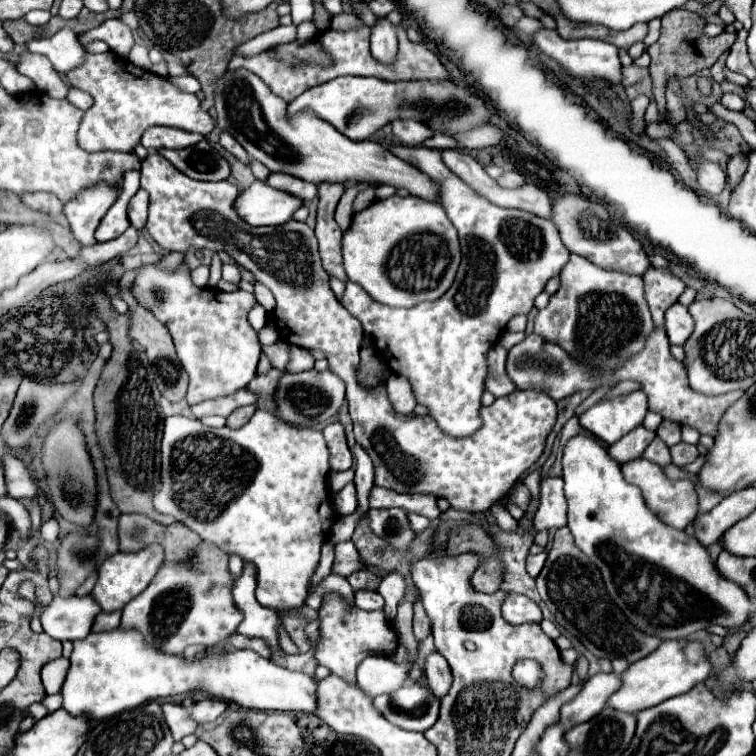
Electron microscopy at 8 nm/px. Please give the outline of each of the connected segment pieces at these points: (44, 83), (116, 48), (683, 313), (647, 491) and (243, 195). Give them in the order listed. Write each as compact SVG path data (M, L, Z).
M26 54L22 56L22 60L18 62L16 70L24 76L28 76L36 88L52 98L66 98L68 92L68 84L64 84L64 80L58 76L58 72L52 68L50 60L46 56L40 54Z
M106 20L104 24L100 24L98 28L84 32L78 36L80 44L86 48L92 40L104 40L108 42L110 50L116 52L118 56L128 56L130 48L134 46L134 36L132 30L122 22L122 20Z
M680 302L672 304L666 312L666 332L670 344L678 344L678 346L684 346L684 342L694 332L694 318L688 312L688 308L682 306Z
M644 458L636 459L621 466L624 480L628 484L634 484L642 490L642 496L646 500L646 506L668 526L676 530L684 530L690 520L696 516L696 504L698 496L694 492L694 484L690 480L672 480L666 478L663 468Z
M260 180L242 190L234 202L238 216L250 226L280 226L288 222L300 206L302 200L296 200L296 196L268 188L268 184Z

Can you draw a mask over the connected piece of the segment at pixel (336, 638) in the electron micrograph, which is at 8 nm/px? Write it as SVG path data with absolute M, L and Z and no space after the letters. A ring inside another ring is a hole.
M328 596L324 606L320 608L320 640L316 644L316 660L326 666L332 674L348 680L348 682L356 682L356 668L358 664L366 658L366 656L390 656L398 646L398 636L394 626L386 620L384 612L366 612L360 608L354 610L346 610L346 606L342 604L342 600L338 596Z

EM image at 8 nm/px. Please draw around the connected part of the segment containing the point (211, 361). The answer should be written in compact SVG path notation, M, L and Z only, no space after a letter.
M156 264L140 266L140 272L132 284L132 294L140 306L150 310L170 330L178 360L190 376L188 394L186 394L186 400L190 406L204 400L230 396L236 390L242 390L250 384L250 380L256 374L258 356L262 352L256 330L248 322L248 312L256 306L254 294L244 290L236 290L228 294L218 288L198 288L194 286L190 278L190 268L186 264L180 264L176 270L160 270Z

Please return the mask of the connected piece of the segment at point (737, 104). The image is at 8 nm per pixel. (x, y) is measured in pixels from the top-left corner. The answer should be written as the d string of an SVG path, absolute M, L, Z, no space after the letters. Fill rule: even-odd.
M724 92L722 106L726 106L728 110L738 110L740 112L744 108L744 100L738 94L734 94L734 92Z

